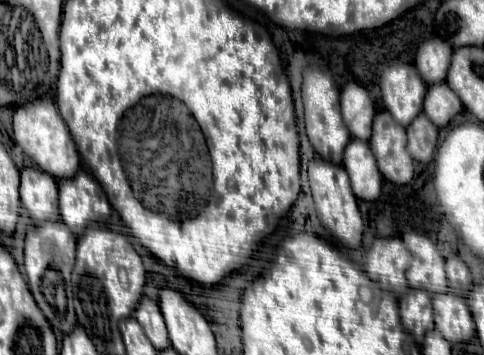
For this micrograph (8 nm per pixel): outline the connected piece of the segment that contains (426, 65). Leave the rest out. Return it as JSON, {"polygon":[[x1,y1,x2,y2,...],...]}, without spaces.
{"polygon":[[438,36,424,40,416,52,416,68,420,76,424,76,426,84,436,84,446,78,448,66,452,58,452,46]]}

